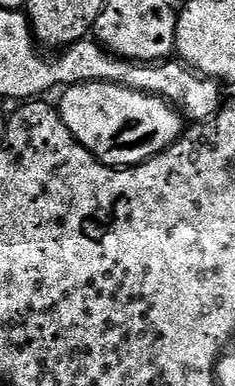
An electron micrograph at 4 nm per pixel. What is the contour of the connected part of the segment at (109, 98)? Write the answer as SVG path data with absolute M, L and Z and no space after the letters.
M82 82L68 86L62 91L63 99L57 102L59 115L69 128L69 132L85 147L97 161L107 166L126 168L139 166L145 160L157 156L169 148L185 129L184 119L178 110L162 98L143 94L140 90L130 90L127 86L118 86L112 82Z

